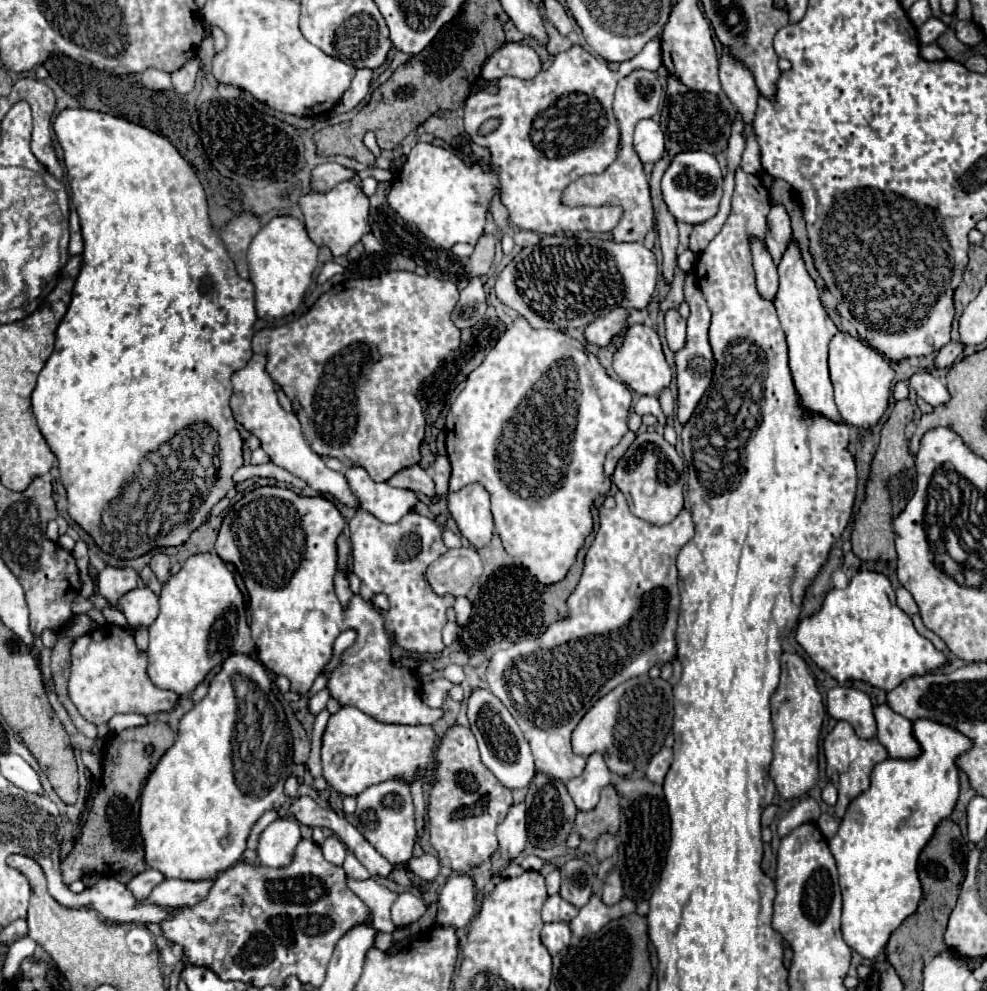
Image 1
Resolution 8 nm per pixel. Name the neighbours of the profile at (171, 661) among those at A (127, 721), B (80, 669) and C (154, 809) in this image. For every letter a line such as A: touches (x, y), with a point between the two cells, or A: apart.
A: apart
B: touches (152, 681)
C: touches (237, 652)

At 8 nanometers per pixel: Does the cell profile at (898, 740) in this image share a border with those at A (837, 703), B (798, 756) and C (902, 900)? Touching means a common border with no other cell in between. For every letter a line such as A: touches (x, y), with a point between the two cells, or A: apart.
A: touches (875, 721)
B: apart
C: touches (917, 742)

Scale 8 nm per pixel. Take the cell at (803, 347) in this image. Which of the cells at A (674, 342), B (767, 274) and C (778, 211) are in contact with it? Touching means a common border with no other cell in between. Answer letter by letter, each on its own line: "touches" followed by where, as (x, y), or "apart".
A: apart
B: touches (778, 283)
C: touches (784, 252)

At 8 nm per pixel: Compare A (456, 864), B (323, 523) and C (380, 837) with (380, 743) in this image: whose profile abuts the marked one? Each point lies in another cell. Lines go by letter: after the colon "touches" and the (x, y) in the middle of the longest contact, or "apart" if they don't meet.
A: touches (436, 766)
B: touches (383, 721)
C: touches (384, 781)

